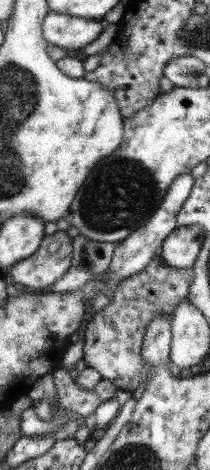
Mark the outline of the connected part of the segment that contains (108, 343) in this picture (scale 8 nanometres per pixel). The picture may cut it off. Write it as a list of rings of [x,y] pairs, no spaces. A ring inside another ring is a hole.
[[[161,253],[152,258],[144,271],[124,278],[114,290],[110,304],[95,313],[86,325],[83,359],[87,367],[98,371],[104,381],[110,381],[118,390],[138,389],[147,327],[159,315],[168,315],[171,321],[175,307],[188,298],[190,286],[186,274],[166,264]]]

